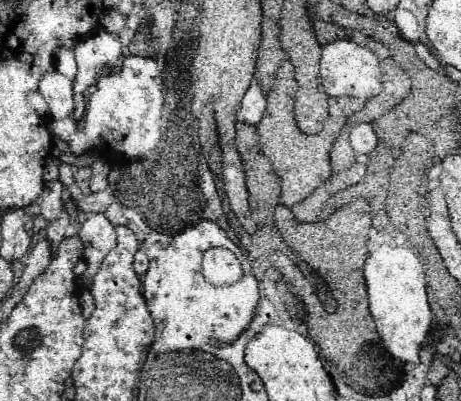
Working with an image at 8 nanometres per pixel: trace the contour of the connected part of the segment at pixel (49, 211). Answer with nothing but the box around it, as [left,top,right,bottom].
[42,180,64,222]

